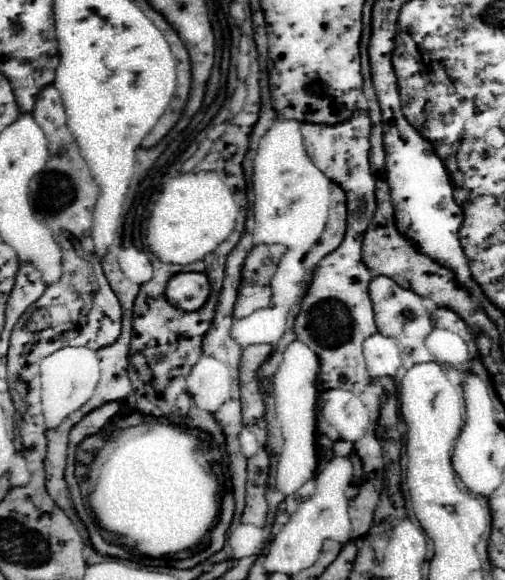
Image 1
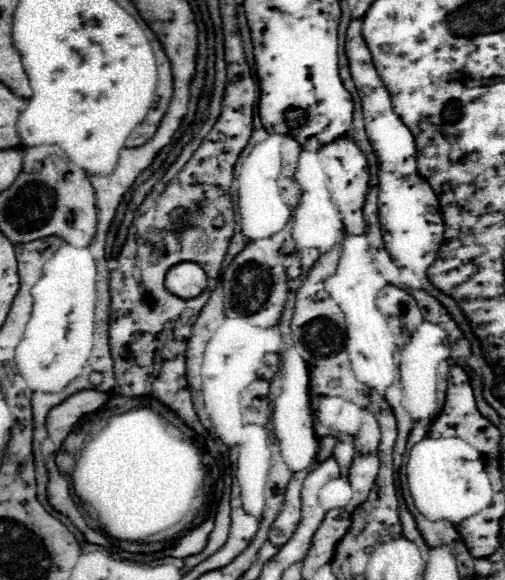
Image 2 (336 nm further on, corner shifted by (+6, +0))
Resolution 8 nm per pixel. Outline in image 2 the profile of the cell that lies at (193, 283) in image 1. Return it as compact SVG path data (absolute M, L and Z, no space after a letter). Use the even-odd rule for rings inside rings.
M184 261L166 273L166 289L180 299L194 299L206 289L206 273L198 263Z

